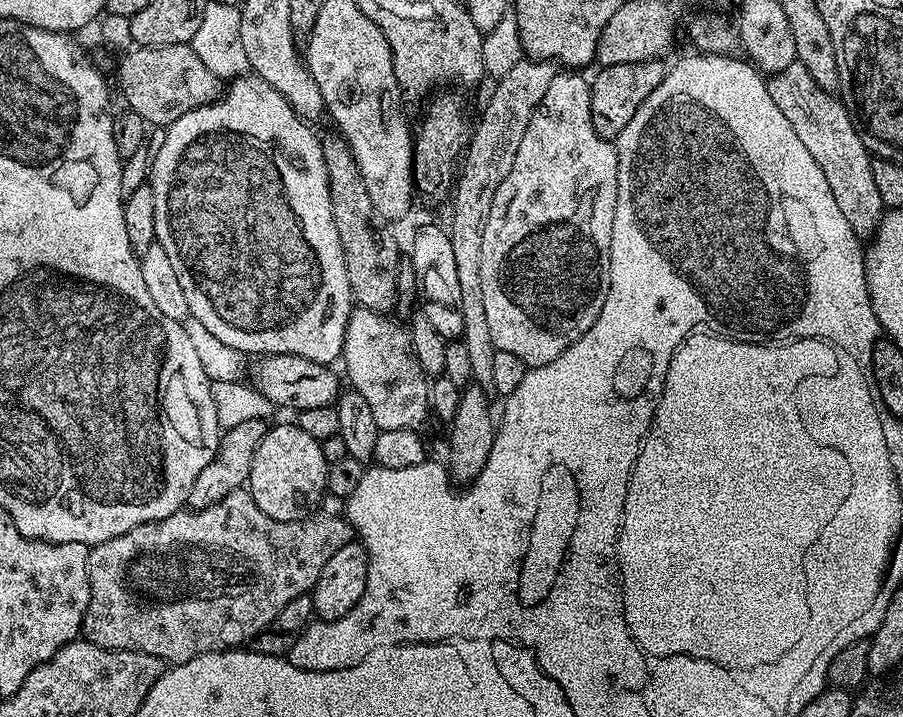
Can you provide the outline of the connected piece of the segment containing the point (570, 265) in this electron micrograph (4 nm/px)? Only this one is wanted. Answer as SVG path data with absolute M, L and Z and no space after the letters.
M560 70L557 71L554 82L550 82L550 90L546 90L542 102L538 102L538 106L534 110L534 118L530 118L530 126L526 126L526 135L522 137L522 142L518 146L518 155L514 157L514 167L510 170L510 174L506 174L502 186L498 186L498 190L494 194L494 202L490 206L490 218L486 222L486 234L482 234L482 303L486 306L486 323L490 325L490 342L494 342L497 352L515 354L517 358L522 358L522 362L527 364L529 368L546 366L546 362L554 362L554 358L558 358L558 354L562 354L562 350L566 350L574 342L578 342L578 338L582 338L582 334L586 334L586 330L590 330L590 326L594 326L594 322L600 319L602 302L606 302L606 294L610 286L610 234L614 226L614 210L618 202L618 154L615 143L611 140L604 140L598 134L598 130L594 130L594 122L590 114L592 85L587 79L583 80L580 76L583 75L572 70Z

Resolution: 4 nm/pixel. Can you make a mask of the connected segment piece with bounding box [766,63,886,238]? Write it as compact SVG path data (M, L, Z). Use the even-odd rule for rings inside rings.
M798 63L786 66L786 70L781 72L771 73L766 83L770 98L774 98L774 106L782 110L786 122L794 126L794 134L798 134L802 146L806 146L814 162L822 166L822 174L826 174L830 191L834 193L838 207L842 209L846 222L850 222L854 234L861 238L875 236L886 209L882 194L878 194L878 186L874 183L873 157L862 138L858 138L854 122L844 109L843 99L822 90L822 86L810 78L806 66Z

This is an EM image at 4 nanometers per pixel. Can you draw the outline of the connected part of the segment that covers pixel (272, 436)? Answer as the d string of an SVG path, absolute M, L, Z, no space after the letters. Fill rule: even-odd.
M295 422L280 424L277 428L269 427L262 442L258 442L258 450L254 450L246 487L251 492L254 502L258 502L258 510L262 510L262 514L270 514L270 518L279 520L302 520L319 509L320 500L328 491L328 466L326 458L322 458L319 440L310 438L310 434L306 434L306 430L302 430Z

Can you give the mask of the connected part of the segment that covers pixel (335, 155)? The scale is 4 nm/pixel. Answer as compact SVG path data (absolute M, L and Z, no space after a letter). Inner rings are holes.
M339 134L328 137L325 135L322 143L326 178L330 186L330 210L336 219L338 238L342 242L346 278L350 278L353 301L362 308L391 313L396 308L396 279L402 263L400 248L392 240L385 244L380 241L380 236L376 233L378 217L374 202L370 202L370 190L366 190L366 182L362 182L358 162L344 137Z

